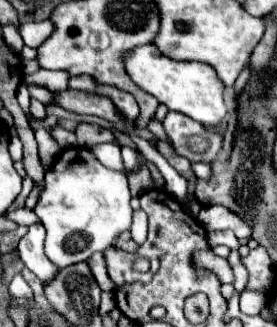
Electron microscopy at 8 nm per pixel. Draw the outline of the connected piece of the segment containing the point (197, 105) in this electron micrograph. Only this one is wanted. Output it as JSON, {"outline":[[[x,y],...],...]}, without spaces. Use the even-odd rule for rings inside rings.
{"outline":[[[152,44],[136,46],[124,52],[122,62],[132,82],[144,92],[156,96],[168,110],[180,112],[206,128],[218,126],[228,114],[224,104],[224,84],[216,78],[216,72],[210,66],[198,62],[170,62],[170,58],[164,58]]]}

